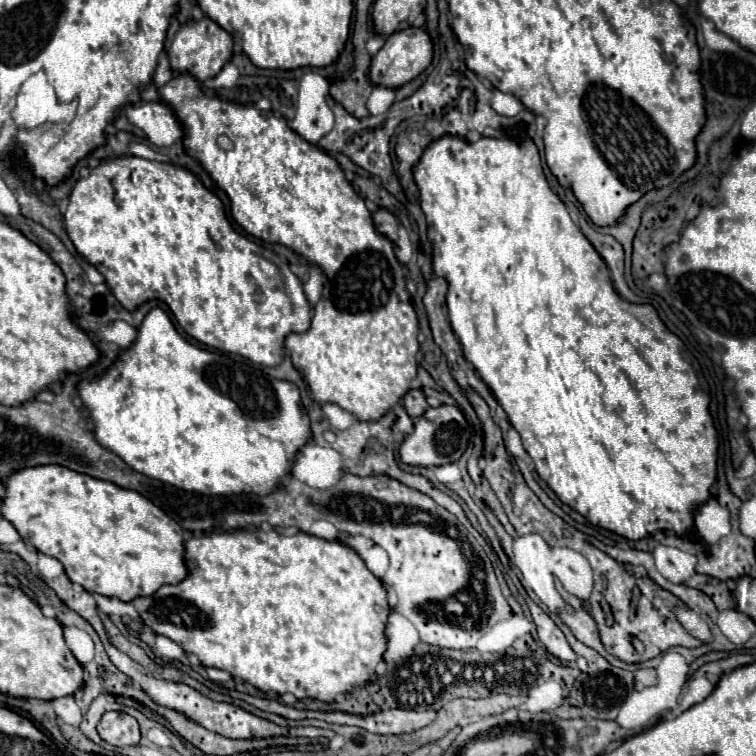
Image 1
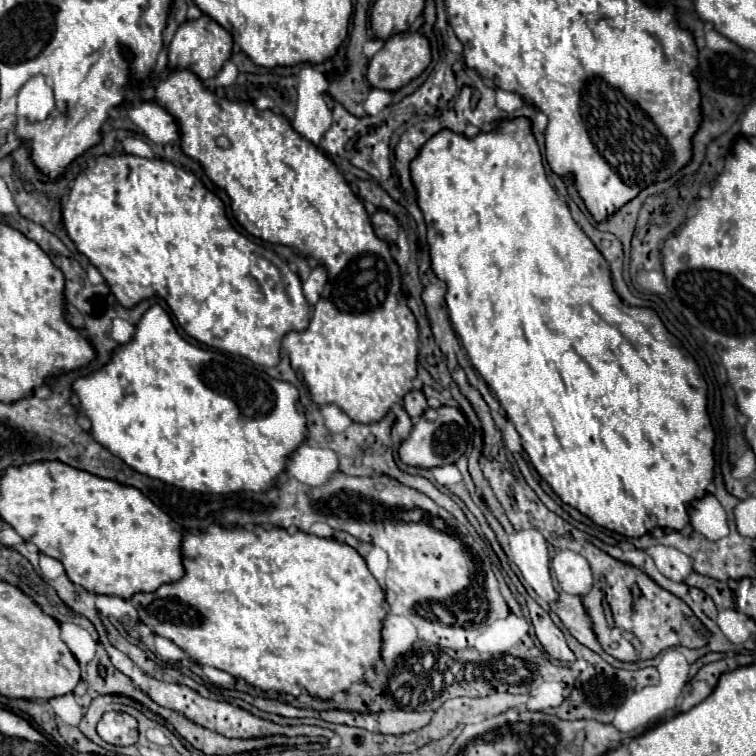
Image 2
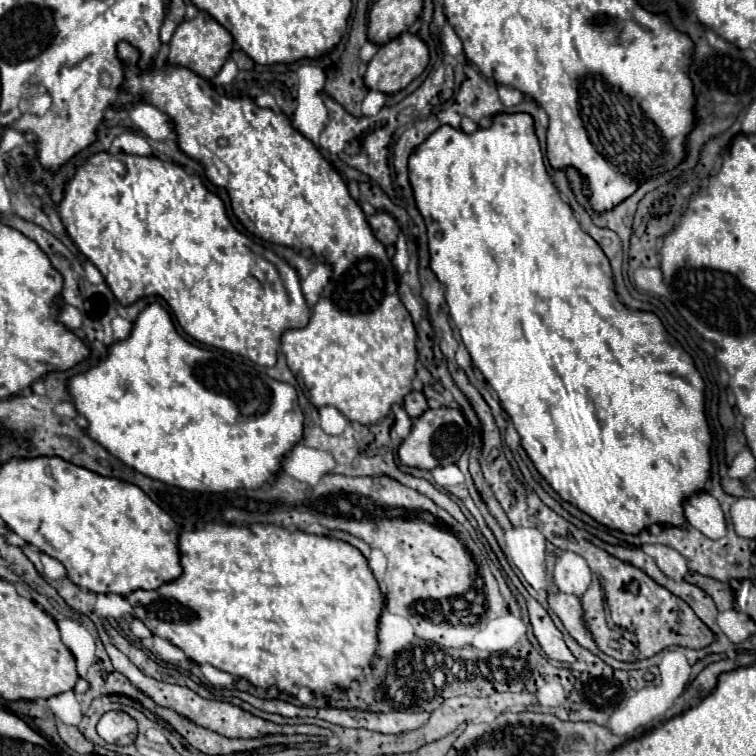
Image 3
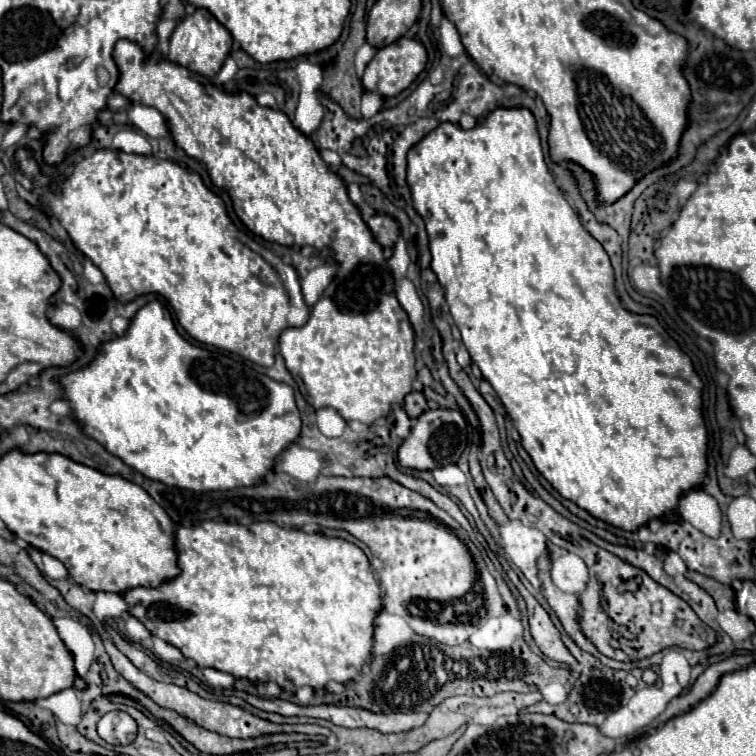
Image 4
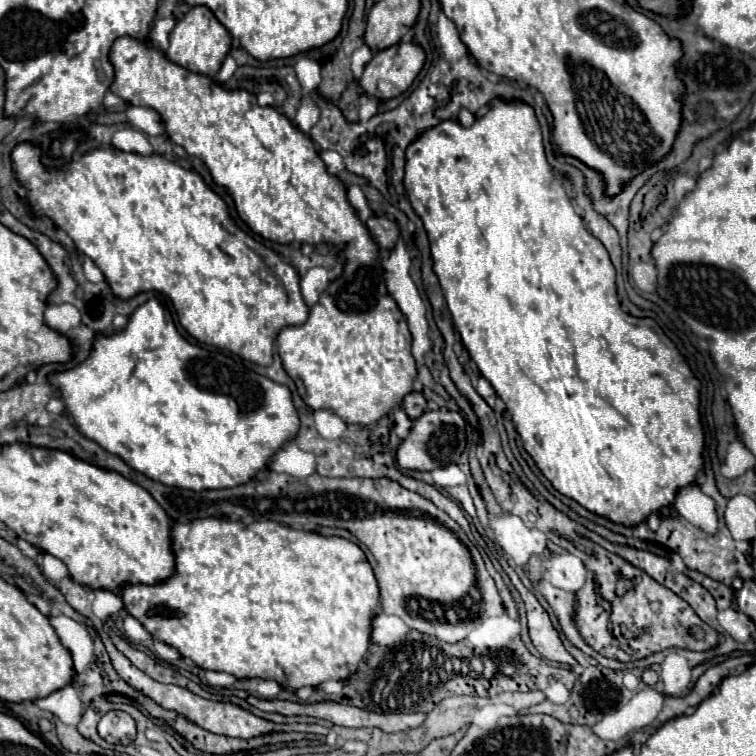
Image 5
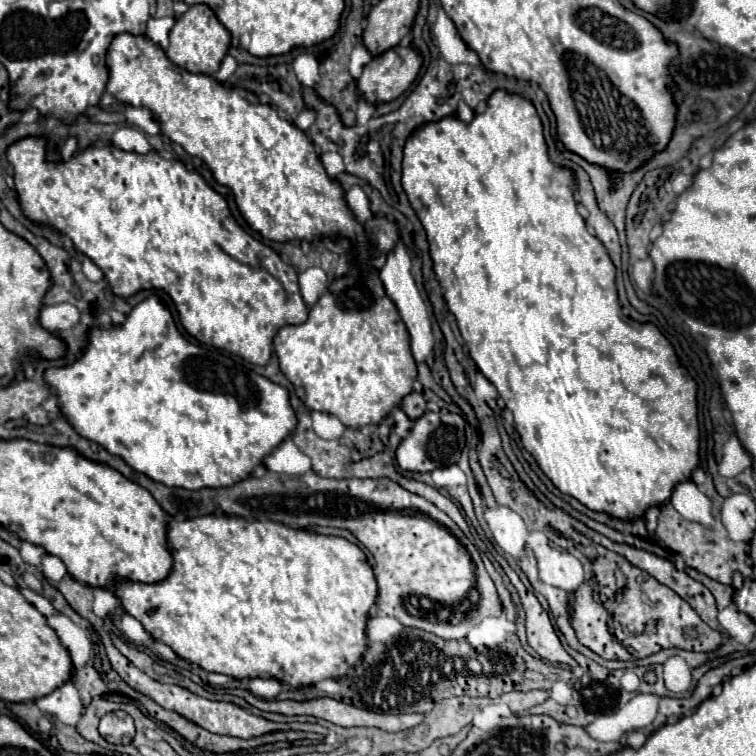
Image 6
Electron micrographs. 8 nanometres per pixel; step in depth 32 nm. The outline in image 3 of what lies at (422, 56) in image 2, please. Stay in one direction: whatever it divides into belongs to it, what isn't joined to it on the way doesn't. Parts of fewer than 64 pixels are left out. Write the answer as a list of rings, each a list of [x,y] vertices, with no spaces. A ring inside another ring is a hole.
[[[404,32],[404,34],[396,36],[396,38],[392,38],[390,42],[386,42],[376,52],[376,56],[368,62],[364,82],[368,84],[370,90],[380,90],[380,92],[386,92],[386,94],[394,94],[398,90],[406,88],[416,76],[420,76],[426,70],[428,62],[430,62],[430,52],[428,52],[426,42],[416,34]]]

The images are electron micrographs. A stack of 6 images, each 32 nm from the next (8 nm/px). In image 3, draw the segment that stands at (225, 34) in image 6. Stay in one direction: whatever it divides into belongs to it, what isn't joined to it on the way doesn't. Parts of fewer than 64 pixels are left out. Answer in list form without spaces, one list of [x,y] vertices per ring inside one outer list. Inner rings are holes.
[[[200,12],[196,18],[184,20],[182,24],[178,24],[178,28],[170,40],[168,64],[184,66],[184,68],[196,72],[198,76],[210,80],[220,72],[220,68],[228,60],[230,50],[232,50],[232,42],[234,40],[224,26],[220,26],[216,20],[212,20],[212,16],[208,16],[206,12]]]

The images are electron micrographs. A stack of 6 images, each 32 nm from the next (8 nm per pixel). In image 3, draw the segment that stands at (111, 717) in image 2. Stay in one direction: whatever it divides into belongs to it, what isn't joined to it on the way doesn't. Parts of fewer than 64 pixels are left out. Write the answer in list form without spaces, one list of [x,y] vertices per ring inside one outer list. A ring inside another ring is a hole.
[[[106,712],[100,718],[98,724],[98,734],[108,742],[108,744],[118,744],[118,746],[128,746],[134,744],[136,740],[136,720],[128,716],[126,712]]]

